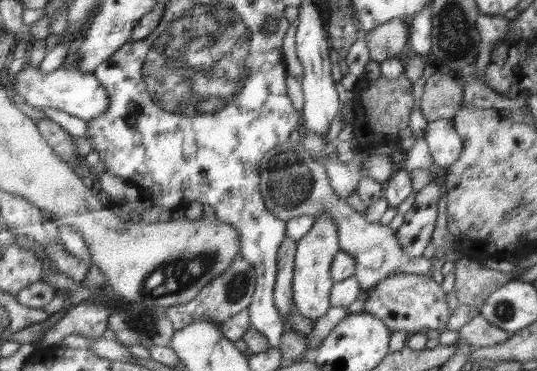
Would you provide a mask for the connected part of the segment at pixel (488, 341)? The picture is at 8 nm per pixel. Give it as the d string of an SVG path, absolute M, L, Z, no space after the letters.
M477 314L470 322L458 330L459 339L469 341L479 347L492 347L506 341L511 333L492 325L484 319L482 314Z

